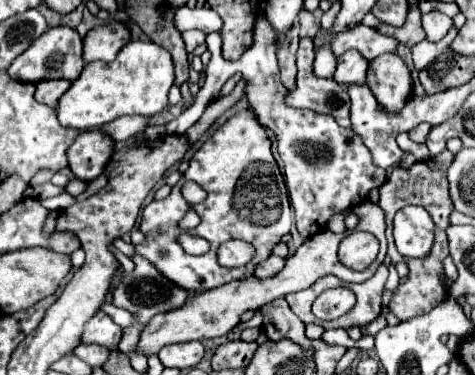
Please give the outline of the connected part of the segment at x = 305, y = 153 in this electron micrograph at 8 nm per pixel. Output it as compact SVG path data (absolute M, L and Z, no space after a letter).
M264 16L256 20L254 26L254 46L242 54L238 62L226 62L222 58L222 39L219 33L206 36L208 50L212 52L210 64L206 66L204 86L198 90L194 104L182 112L178 118L166 124L167 134L182 134L195 124L202 116L206 106L218 98L222 84L236 72L242 72L246 82L246 96L250 108L258 114L262 126L270 128L278 140L278 154L284 162L286 188L290 194L290 204L296 216L296 230L302 238L310 238L326 228L326 222L332 214L358 206L368 198L372 188L382 186L386 180L386 172L372 164L370 152L366 150L362 138L354 134L350 128L342 128L334 122L334 118L324 114L314 114L312 110L286 106L284 98L290 92L282 80L276 62L278 38L272 26Z

